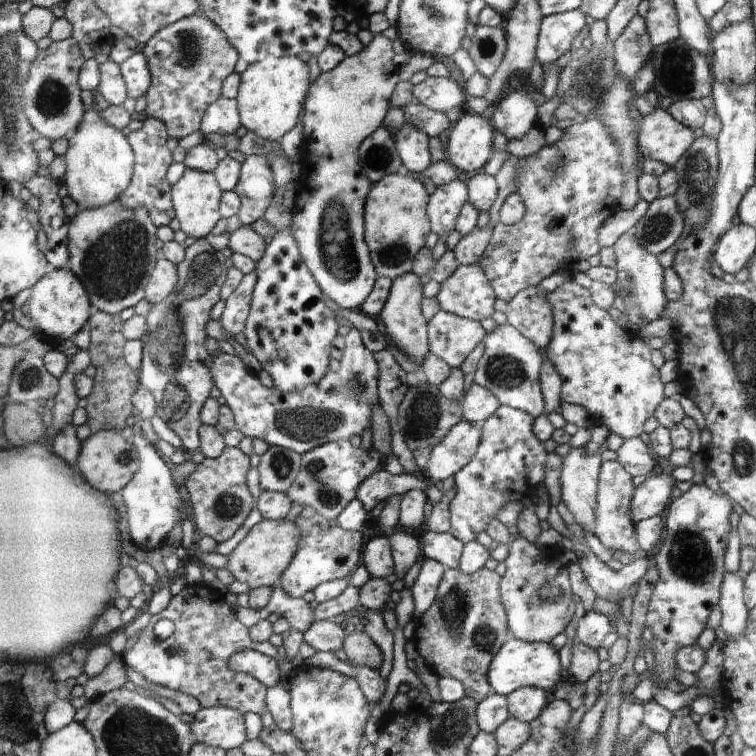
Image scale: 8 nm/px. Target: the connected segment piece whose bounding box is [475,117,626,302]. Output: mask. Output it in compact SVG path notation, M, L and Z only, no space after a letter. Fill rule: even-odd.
M602 118L575 122L562 133L554 144L544 145L536 156L518 159L516 162L516 193L520 195L526 214L520 222L513 225L498 224L494 227L492 240L484 256L476 265L485 271L486 278L492 284L496 297L512 301L522 288L534 288L556 272L558 264L566 258L588 260L600 252L598 230L603 222L618 209L620 198L624 194L626 172L621 159L621 148L606 122Z

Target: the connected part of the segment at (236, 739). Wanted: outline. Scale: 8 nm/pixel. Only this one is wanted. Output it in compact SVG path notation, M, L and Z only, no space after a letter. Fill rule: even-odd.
M224 707L201 708L193 717L190 728L196 743L227 751L240 748L246 742L244 716L238 710Z

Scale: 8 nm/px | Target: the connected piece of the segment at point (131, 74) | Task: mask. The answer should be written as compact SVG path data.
M138 52L121 64L124 78L127 80L129 96L136 100L147 96L153 85L153 71L149 58L143 52Z

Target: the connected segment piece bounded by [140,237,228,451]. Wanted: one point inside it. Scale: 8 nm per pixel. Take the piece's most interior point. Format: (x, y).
(177, 368)

